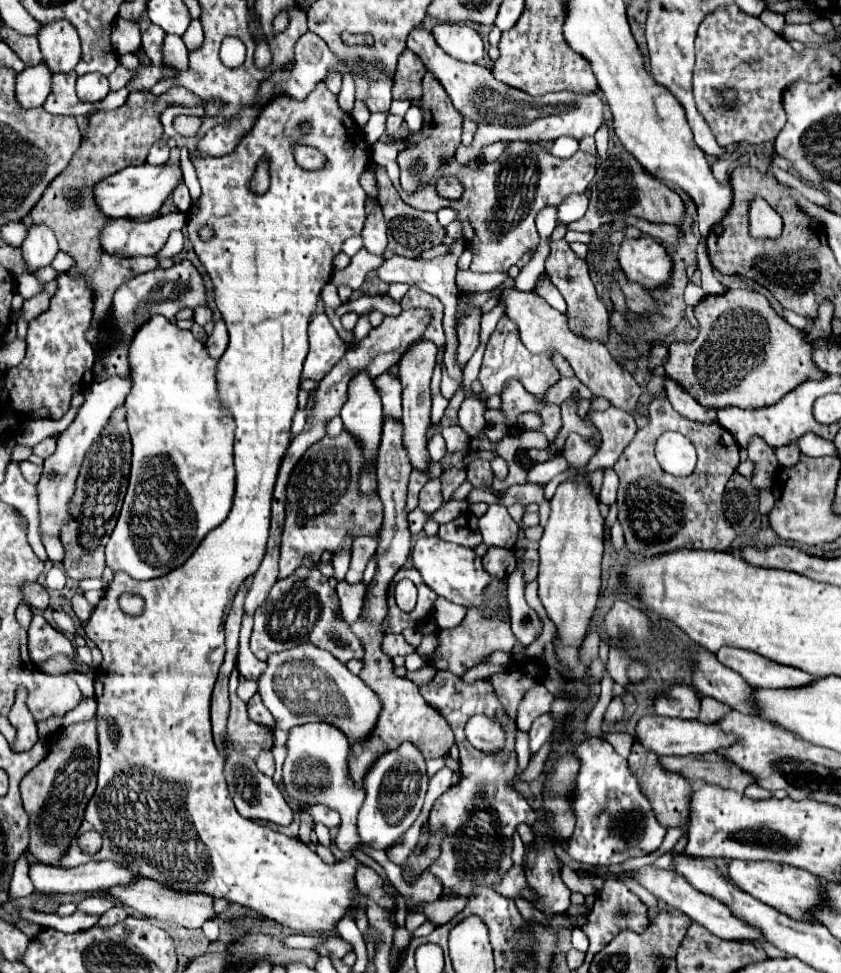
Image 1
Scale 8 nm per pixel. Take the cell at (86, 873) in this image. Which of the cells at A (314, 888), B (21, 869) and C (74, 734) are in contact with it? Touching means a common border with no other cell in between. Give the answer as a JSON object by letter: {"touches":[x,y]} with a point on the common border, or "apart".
{"A":{"touches":[103,860]},"B":{"touches":[31,880]},"C":{"touches":[48,864]}}

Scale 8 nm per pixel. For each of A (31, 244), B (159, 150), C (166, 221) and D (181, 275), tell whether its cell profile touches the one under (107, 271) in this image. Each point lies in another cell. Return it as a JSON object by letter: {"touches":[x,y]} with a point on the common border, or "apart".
{"A":{"touches":[50,230]},"B":{"touches":[149,149]},"C":{"touches":[115,254]},"D":{"touches":[123,283]}}

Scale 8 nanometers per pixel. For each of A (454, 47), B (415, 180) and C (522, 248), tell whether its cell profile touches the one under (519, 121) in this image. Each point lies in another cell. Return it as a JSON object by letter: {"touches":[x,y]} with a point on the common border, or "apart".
{"A":{"touches":[448,53]},"B":{"touches":[447,93]},"C":{"touches":[529,141]}}

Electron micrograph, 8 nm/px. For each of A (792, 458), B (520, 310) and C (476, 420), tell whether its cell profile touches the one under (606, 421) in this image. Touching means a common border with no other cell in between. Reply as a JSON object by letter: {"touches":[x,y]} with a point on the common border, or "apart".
{"A":"apart","B":{"touches":[622,409]},"C":"apart"}

